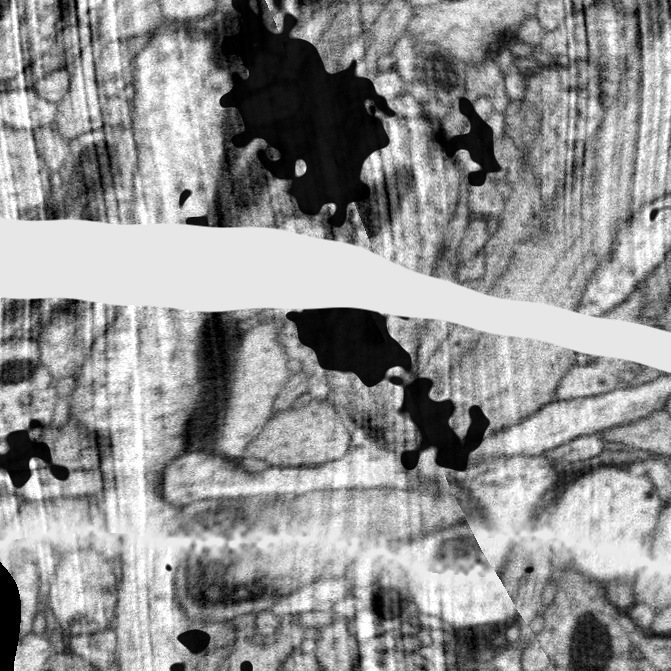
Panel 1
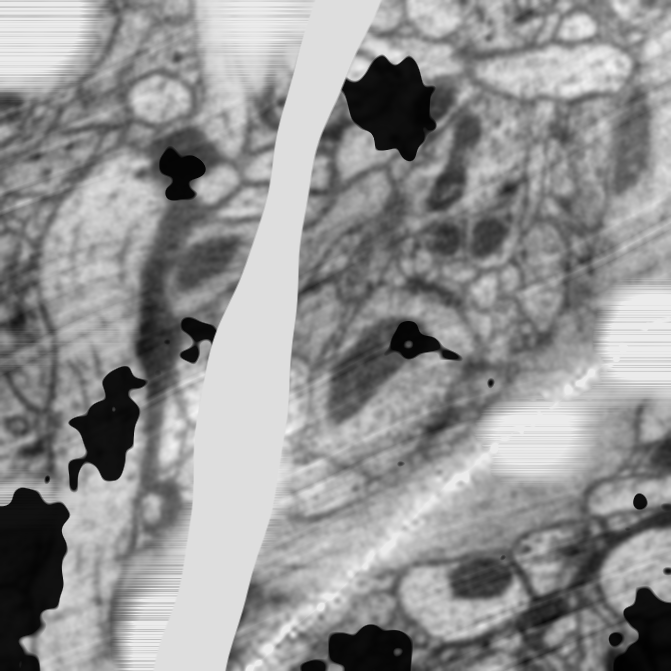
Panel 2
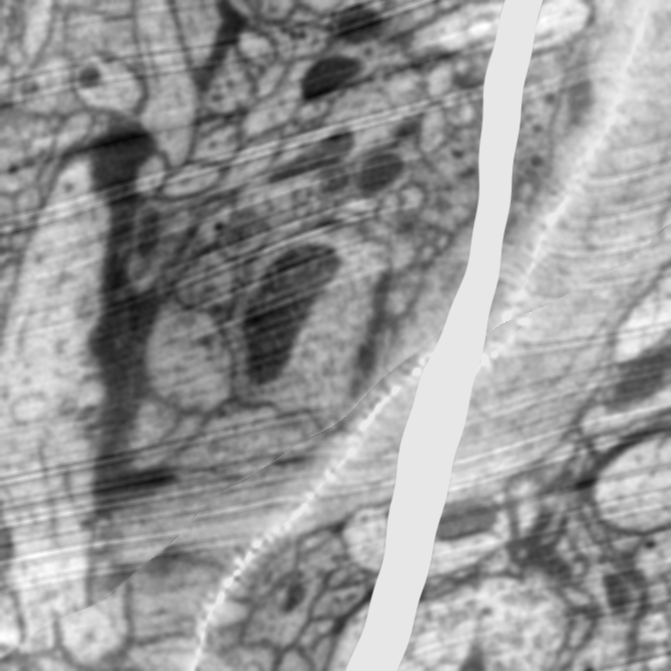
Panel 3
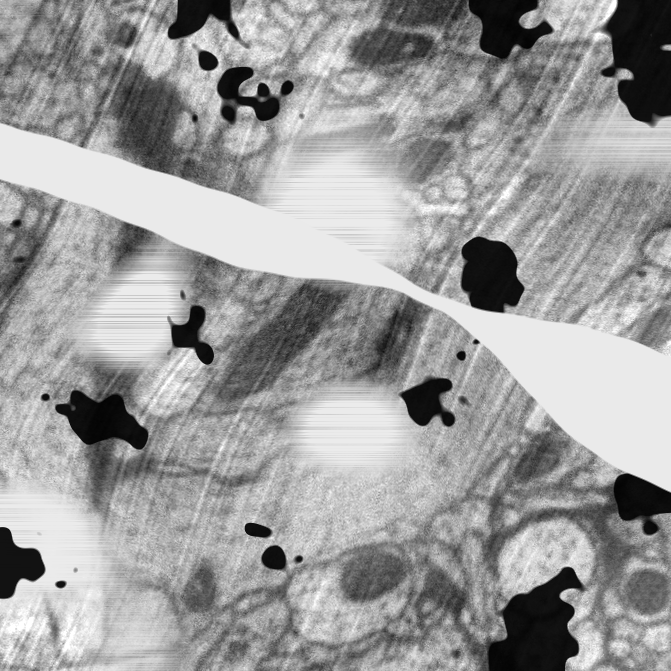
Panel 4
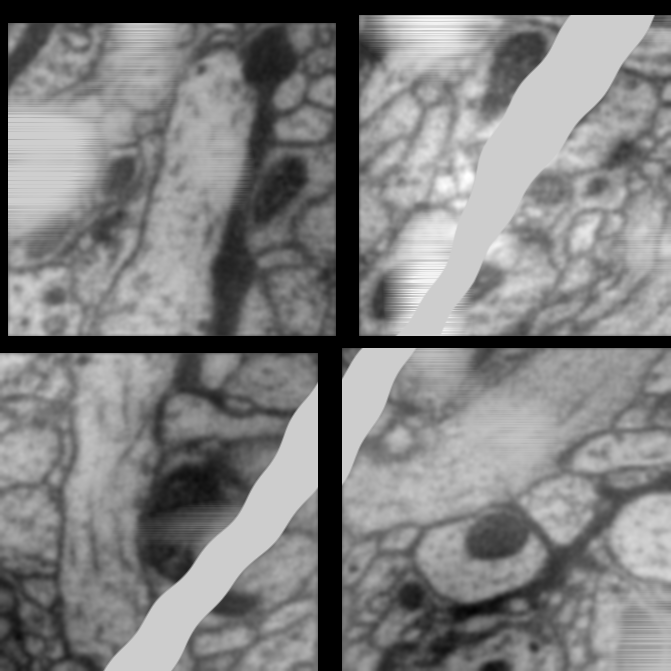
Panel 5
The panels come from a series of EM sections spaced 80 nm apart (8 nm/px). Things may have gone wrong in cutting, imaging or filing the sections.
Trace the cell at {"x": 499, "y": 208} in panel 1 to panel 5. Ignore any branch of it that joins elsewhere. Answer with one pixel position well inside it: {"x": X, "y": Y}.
{"x": 580, "y": 271}

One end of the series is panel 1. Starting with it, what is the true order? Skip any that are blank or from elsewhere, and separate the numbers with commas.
1, 5, 2, 3, 4

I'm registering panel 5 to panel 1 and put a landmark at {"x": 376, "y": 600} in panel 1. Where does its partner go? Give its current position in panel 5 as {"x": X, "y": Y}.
{"x": 400, "y": 592}

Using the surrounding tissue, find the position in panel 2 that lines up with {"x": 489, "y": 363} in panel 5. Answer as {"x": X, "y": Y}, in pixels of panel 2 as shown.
{"x": 440, "y": 430}

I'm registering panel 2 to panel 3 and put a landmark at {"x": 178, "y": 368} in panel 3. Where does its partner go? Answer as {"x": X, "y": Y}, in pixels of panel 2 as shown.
{"x": 189, "y": 385}

